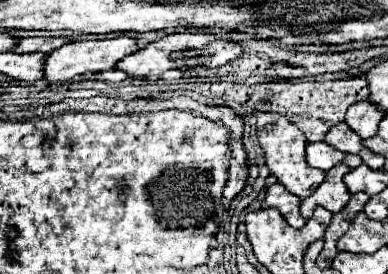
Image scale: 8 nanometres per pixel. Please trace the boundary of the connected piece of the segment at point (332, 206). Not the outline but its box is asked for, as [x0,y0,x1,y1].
[300,164,350,218]

